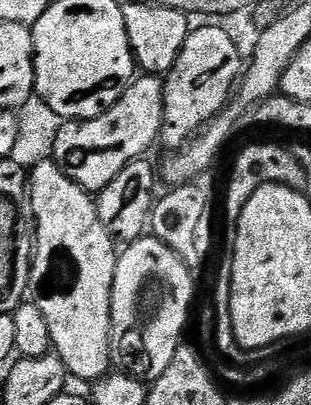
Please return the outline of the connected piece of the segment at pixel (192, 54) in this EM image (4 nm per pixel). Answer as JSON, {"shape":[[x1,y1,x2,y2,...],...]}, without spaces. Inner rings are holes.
{"shape":[[213,25,213,27,194,26,179,53,179,61,175,61,175,65,163,79,165,112,163,113,160,142,173,147,169,149,180,149,190,142,216,115,222,114,226,110,225,102,229,99,229,90,232,87,234,90,242,71,243,57,239,53,239,49,235,49,235,41,231,41,231,37,227,37,227,33,223,33,220,25]]}

